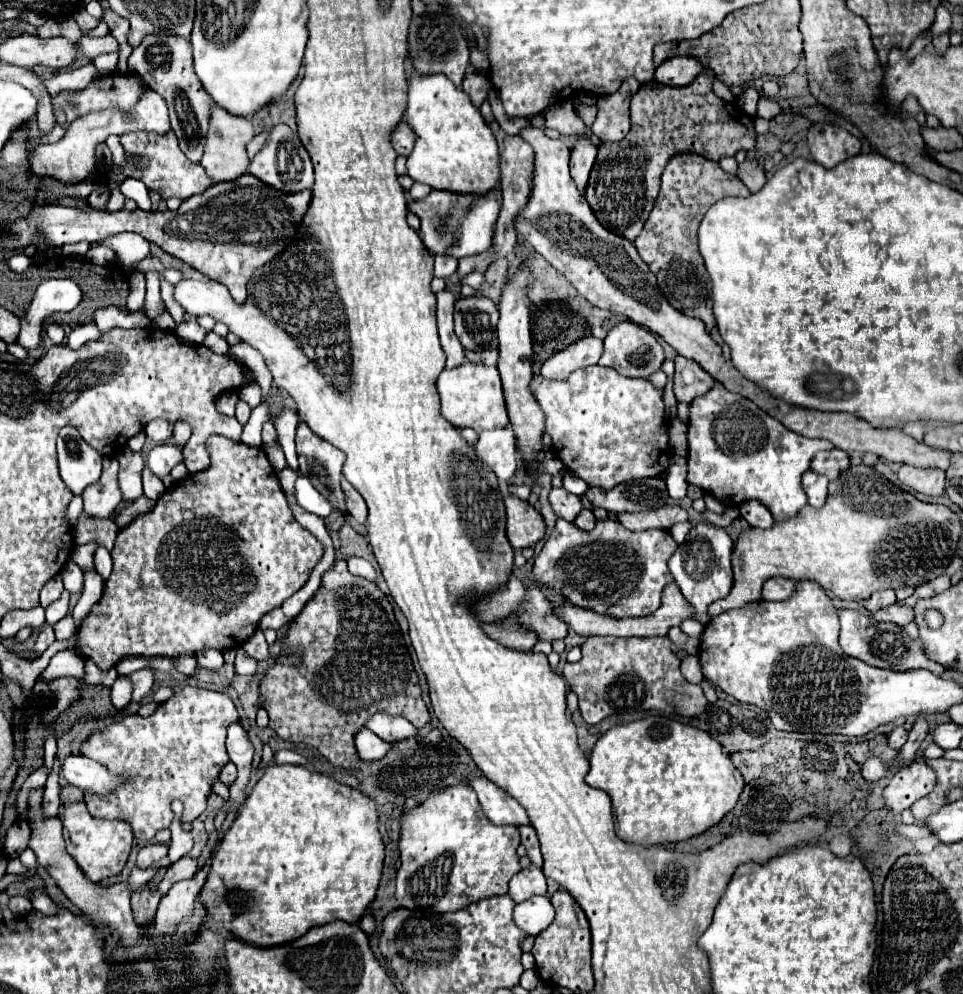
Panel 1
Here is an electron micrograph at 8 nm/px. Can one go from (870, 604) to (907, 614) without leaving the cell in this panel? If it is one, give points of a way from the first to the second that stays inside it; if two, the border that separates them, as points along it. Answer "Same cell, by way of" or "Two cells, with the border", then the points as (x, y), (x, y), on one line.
Two cells, with the border (872, 615), (875, 612), (878, 612), (879, 610), (882, 610), (883, 608), (887, 608), (887, 606), (894, 604), (896, 601)

